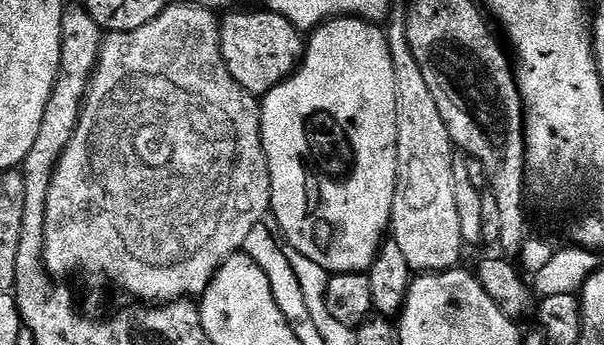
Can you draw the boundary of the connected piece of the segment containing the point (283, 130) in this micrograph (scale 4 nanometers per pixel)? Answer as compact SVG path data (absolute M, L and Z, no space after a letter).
M349 22L350 24L346 26L336 26L340 24L330 24L322 29L319 29L312 37L309 37L306 42L306 51L304 57L304 63L301 65L300 71L295 75L292 81L284 83L281 87L277 87L271 93L263 95L262 98L262 138L264 140L264 153L268 155L269 162L269 174L270 182L272 184L272 209L271 217L274 219L276 217L276 222L280 225L279 233L282 235L284 233L283 241L287 243L291 249L296 250L302 256L306 256L306 260L310 260L314 264L321 266L324 271L332 276L340 276L336 274L360 274L363 270L371 271L373 269L374 263L377 261L378 255L382 250L382 243L385 241L384 230L389 229L390 223L394 217L394 211L398 206L398 187L402 182L402 149L401 149L401 135L399 128L399 104L398 104L398 92L396 91L396 76L394 72L394 64L392 63L392 53L388 47L388 36L387 33L377 25L368 22Z

